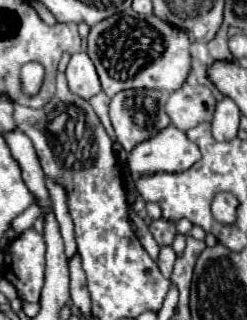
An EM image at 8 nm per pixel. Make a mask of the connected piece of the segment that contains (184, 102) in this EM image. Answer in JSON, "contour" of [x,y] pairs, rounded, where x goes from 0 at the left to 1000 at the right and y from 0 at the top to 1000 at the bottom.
{"contour":[[[749,259],[733,278],[684,297],[668,347],[684,353],[684,372],[717,403],[757,409],[822,378],[854,378],[870,328],[879,316],[846,272]]]}

